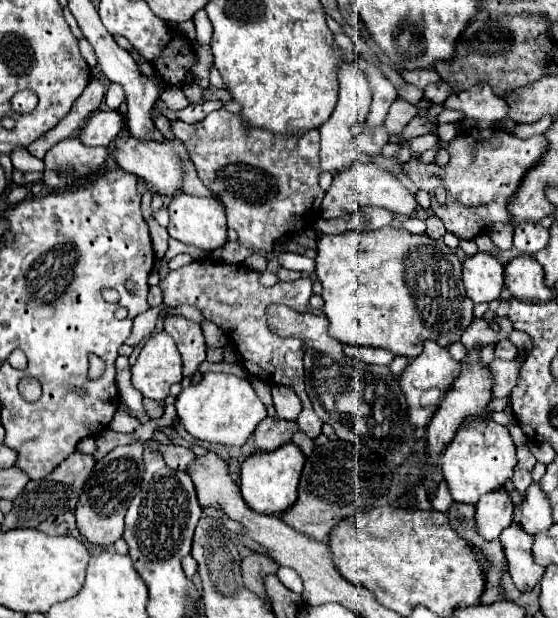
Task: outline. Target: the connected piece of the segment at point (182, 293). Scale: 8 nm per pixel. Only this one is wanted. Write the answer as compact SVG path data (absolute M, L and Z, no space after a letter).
M194 260L188 266L182 266L178 270L170 270L162 276L160 288L164 292L164 304L166 306L180 306L180 304L192 304L202 310L206 320L214 322L218 328L226 332L226 336L232 340L236 352L242 356L242 364L248 370L248 374L260 378L262 382L274 386L284 384L294 388L298 398L302 400L302 412L298 416L300 430L310 436L318 438L322 432L322 420L316 416L310 398L304 390L304 366L302 366L302 340L296 338L280 338L270 332L266 326L266 308L270 304L284 304L298 312L310 310L310 296L312 296L312 282L306 278L300 278L296 282L278 282L270 288L262 286L258 282L260 272L246 268L244 264L226 264L226 262L214 262L214 260Z

